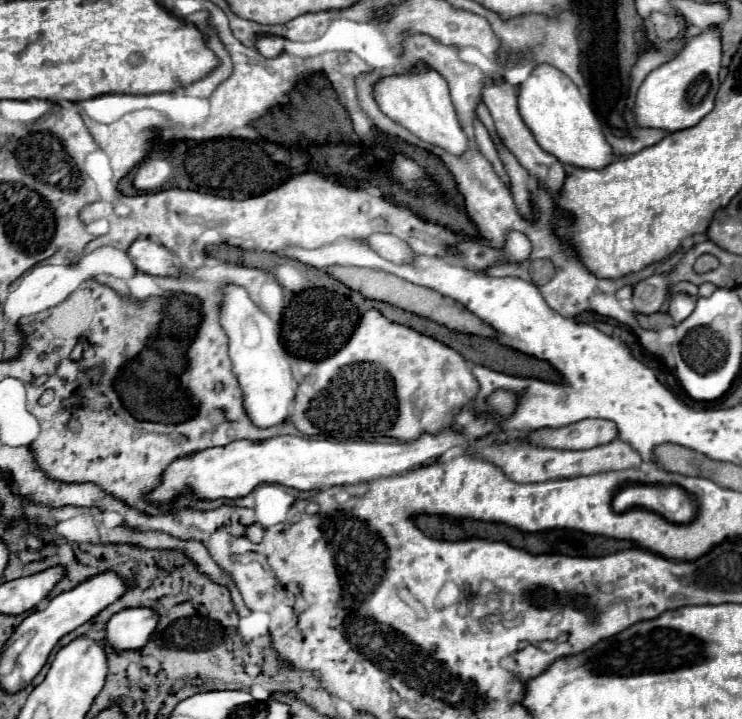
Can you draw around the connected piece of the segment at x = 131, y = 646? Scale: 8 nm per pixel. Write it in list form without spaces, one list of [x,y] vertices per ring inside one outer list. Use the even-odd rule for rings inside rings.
[[[127,608],[109,618],[103,640],[113,650],[137,650],[147,644],[155,626],[157,614],[151,608]]]

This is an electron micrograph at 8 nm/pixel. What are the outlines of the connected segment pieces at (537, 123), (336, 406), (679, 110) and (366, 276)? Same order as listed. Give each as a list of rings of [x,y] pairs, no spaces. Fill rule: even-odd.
[[[535,64],[529,78],[517,86],[517,110],[537,144],[563,164],[579,168],[603,168],[613,160],[593,108],[583,100],[579,88],[557,68]]]
[[[369,310],[363,314],[351,340],[329,356],[329,360],[317,362],[313,372],[303,378],[295,392],[289,422],[307,436],[327,436],[337,440],[373,440],[391,436],[395,440],[415,440],[421,432],[439,432],[449,426],[451,416],[459,412],[477,390],[479,384],[471,374],[471,364],[453,348],[415,332],[413,328],[387,320],[379,310]]]
[[[717,24],[687,36],[683,50],[669,62],[655,68],[639,86],[635,98],[635,120],[639,128],[661,128],[677,132],[695,126],[713,110],[713,100],[719,88],[717,74],[721,70],[721,28]]]
[[[327,266],[325,272],[329,276],[333,276],[335,280],[343,282],[347,288],[355,290],[355,292],[361,292],[365,298],[371,298],[371,300],[381,300],[381,302],[387,302],[391,306],[397,306],[401,310],[407,310],[407,312],[415,312],[423,318],[429,318],[437,324],[443,324],[451,330],[457,330],[457,332],[463,332],[463,334],[475,334],[475,336],[495,336],[495,332],[483,324],[477,316],[473,316],[471,312],[467,312],[461,304],[453,302],[451,298],[447,296],[441,296],[439,292],[435,290],[429,290],[429,288],[423,288],[423,286],[415,286],[411,282],[405,282],[393,274],[385,274],[383,270],[373,270],[373,268],[357,268],[357,266]]]

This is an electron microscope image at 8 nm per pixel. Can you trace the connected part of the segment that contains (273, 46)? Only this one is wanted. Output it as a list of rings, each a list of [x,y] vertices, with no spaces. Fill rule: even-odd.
[[[263,36],[263,38],[257,38],[255,48],[265,58],[275,58],[275,56],[279,56],[283,52],[283,38],[279,38],[279,36]]]

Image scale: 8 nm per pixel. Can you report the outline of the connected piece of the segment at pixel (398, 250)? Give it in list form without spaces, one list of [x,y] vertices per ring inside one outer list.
[[[371,234],[367,238],[367,242],[379,256],[383,256],[395,264],[409,264],[409,260],[413,260],[413,256],[415,256],[413,250],[409,248],[409,244],[405,244],[401,238],[391,236],[391,234]]]

